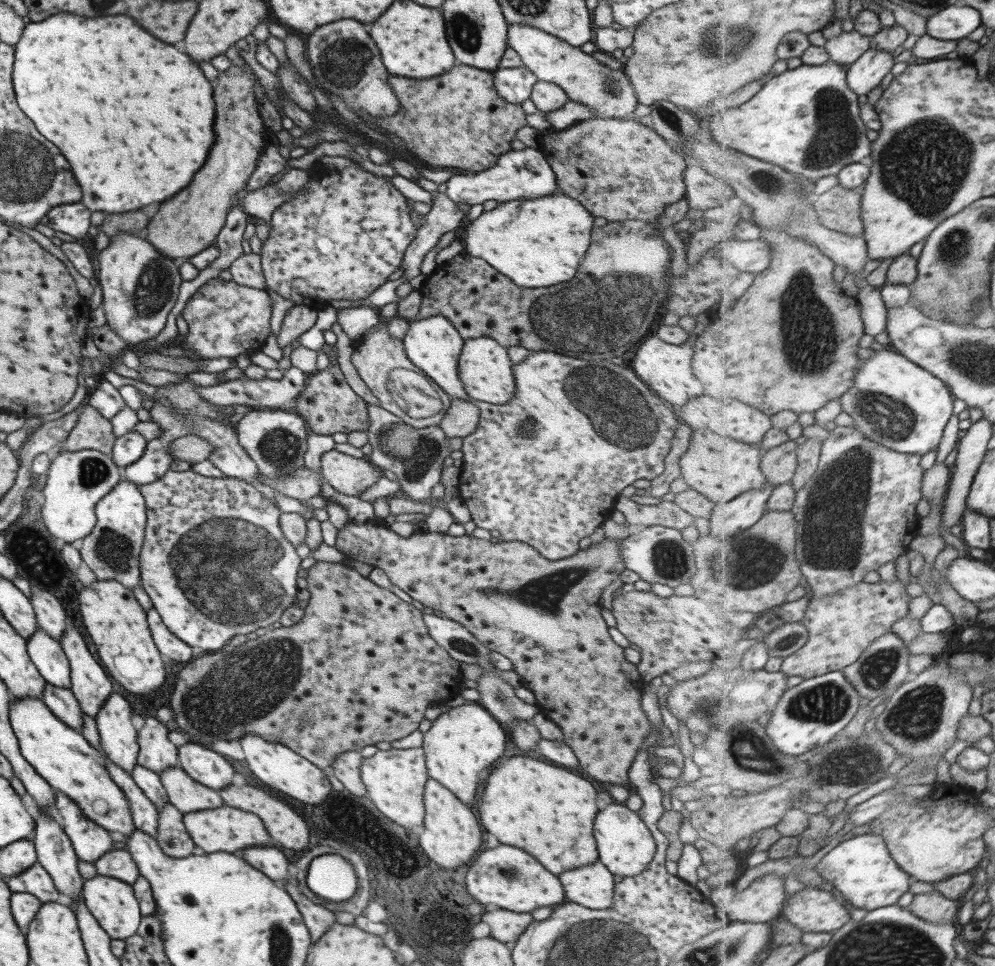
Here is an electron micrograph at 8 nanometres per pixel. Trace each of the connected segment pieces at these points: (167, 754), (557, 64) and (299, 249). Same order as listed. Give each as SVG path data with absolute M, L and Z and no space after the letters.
M146 716L143 726L136 731L139 745L136 763L154 773L178 764L177 747L167 738L168 730L155 716Z
M510 24L506 46L519 56L522 66L535 75L537 81L556 84L565 92L568 101L593 109L594 118L628 118L635 110L634 91L627 75L619 70L610 70L603 62L597 62L579 48L551 36L551 33L541 32L531 25Z
M345 168L337 174L315 174L287 202L281 203L269 218L271 229L260 248L260 267L268 290L296 306L319 312L329 300L361 300L393 274L403 253L415 238L416 229L409 219L407 197L385 181L365 170Z

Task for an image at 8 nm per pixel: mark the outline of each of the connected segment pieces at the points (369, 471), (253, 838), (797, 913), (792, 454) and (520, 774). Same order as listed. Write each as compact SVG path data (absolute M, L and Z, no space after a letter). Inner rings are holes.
M335 449L323 452L319 464L327 484L345 496L357 496L381 476L366 457L354 458Z
M225 803L217 808L186 812L182 815L182 823L193 844L199 846L205 853L221 851L236 854L243 847L259 846L267 844L267 842L269 842L269 845L274 845L270 836L267 836L261 820L255 814L231 808Z
M804 886L786 900L782 915L805 933L835 932L851 920L849 910L831 892Z
M789 441L763 456L763 472L769 483L777 486L792 480L798 467L798 448L797 442Z
M511 756L493 766L479 796L477 814L483 828L501 844L523 848L549 872L561 874L598 860L591 836L597 806L591 782L551 764L534 757Z

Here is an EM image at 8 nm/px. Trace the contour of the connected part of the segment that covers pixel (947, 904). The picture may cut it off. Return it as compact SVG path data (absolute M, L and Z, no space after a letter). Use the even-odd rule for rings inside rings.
M939 891L914 895L910 909L921 918L935 924L953 922L956 924L961 901L951 900Z

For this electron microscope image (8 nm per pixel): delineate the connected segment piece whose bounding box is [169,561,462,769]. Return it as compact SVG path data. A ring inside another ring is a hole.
M315 561L303 574L305 581L307 581L306 590L310 595L299 622L293 626L274 628L261 636L257 636L255 640L247 640L237 647L224 646L215 654L199 656L197 660L193 660L191 664L187 664L185 668L179 670L175 694L171 694L169 708L171 708L177 728L181 728L181 734L188 737L189 742L203 745L209 749L213 740L239 740L245 733L253 733L263 737L263 740L285 745L311 764L323 769L331 766L334 758L340 752L359 751L364 746L374 745L381 740L391 743L393 740L407 736L417 729L427 707L445 702L459 693L462 679L459 662L453 660L445 650L442 650L432 640L422 621L421 611L413 607L411 603L403 602L398 592L391 592L389 589L375 586L368 578L363 578L351 567L333 561Z

